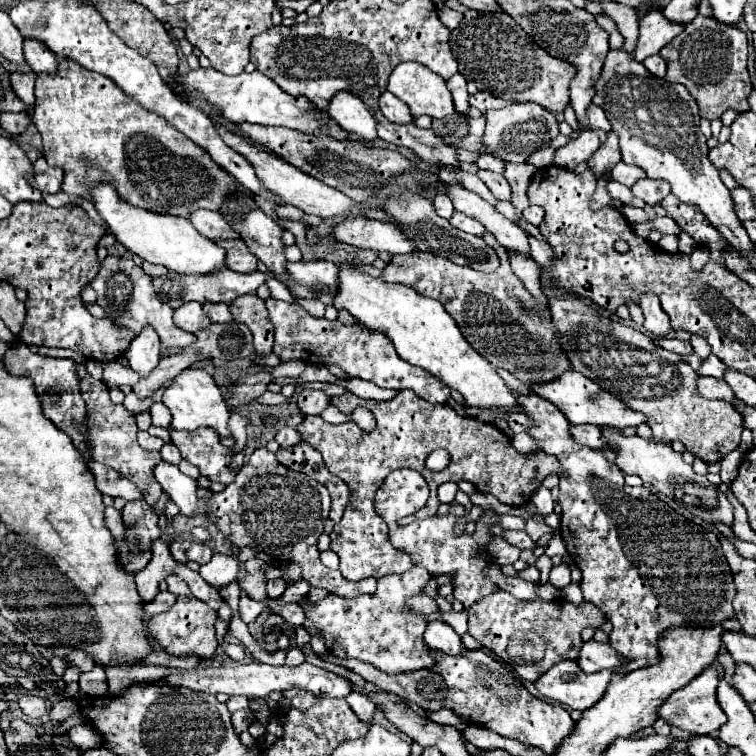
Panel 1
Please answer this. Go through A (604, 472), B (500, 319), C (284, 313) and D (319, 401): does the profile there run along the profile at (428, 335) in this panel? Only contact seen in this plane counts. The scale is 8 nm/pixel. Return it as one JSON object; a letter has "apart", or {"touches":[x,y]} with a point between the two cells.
{"A":{"touches":[517,400]},"B":{"touches":[447,312]},"C":{"touches":[400,356]},"D":"apart"}

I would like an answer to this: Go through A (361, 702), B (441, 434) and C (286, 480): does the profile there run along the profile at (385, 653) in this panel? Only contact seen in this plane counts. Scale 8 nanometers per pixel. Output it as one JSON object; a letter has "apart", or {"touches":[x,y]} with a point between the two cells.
{"A":"apart","B":{"touches":[395,573]},"C":{"touches":[357,595]}}

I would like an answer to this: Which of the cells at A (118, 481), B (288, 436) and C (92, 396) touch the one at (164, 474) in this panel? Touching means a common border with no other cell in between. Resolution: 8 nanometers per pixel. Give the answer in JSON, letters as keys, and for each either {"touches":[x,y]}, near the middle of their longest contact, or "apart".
{"A":"apart","B":"apart","C":{"touches":[155,477]}}

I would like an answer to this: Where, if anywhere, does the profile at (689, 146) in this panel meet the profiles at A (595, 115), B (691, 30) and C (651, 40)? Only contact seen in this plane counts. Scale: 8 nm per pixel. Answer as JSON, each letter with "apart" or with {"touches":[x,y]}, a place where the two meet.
{"A":{"touches":[604,113]},"B":{"touches":[689,93]},"C":{"touches":[636,60]}}

